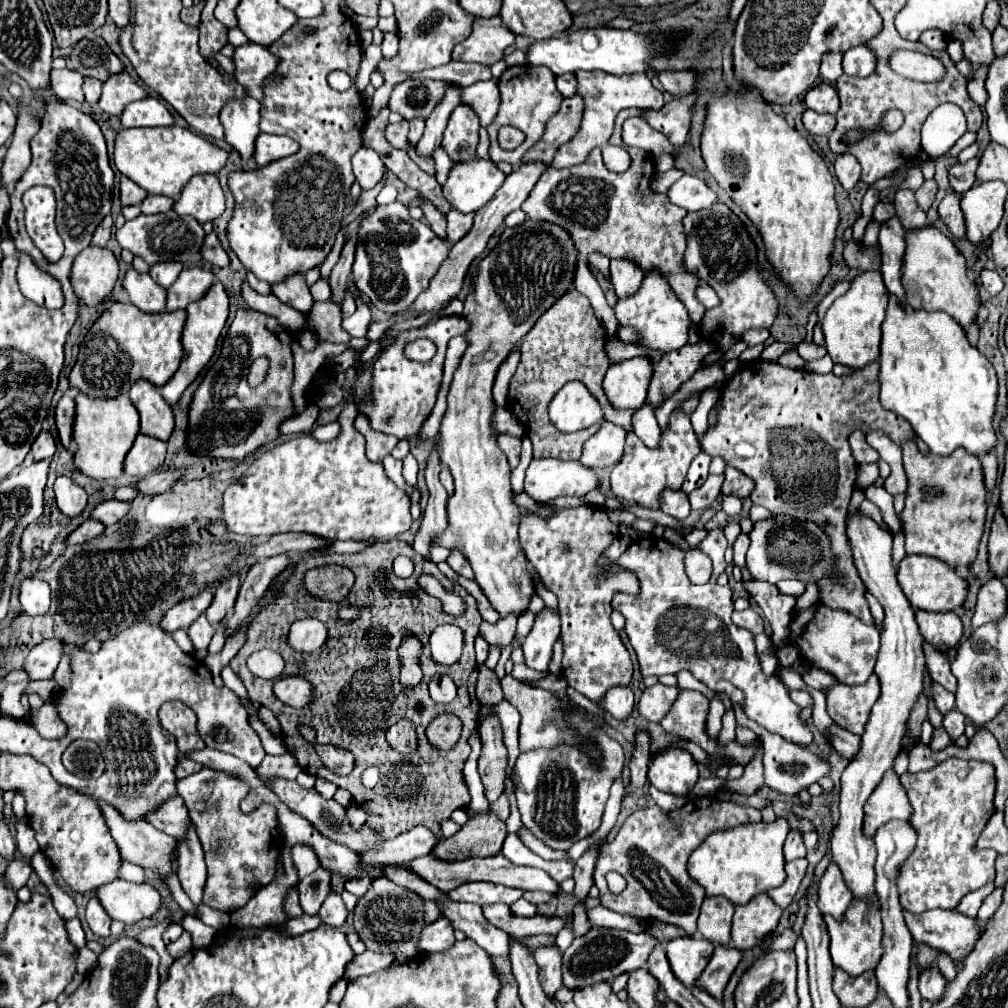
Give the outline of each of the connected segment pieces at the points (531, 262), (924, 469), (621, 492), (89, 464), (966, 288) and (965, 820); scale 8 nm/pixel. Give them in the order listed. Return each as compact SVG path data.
M525 221L513 229L505 229L501 233L501 239L497 247L477 265L477 271L473 275L473 291L465 299L463 317L469 319L471 331L465 333L469 339L469 349L465 351L453 381L449 389L449 409L445 411L441 419L439 433L435 437L435 449L441 457L441 463L445 463L451 469L451 475L455 477L455 493L449 497L447 503L447 529L433 539L433 545L443 547L457 547L461 549L473 571L475 581L479 583L485 597L495 605L495 609L505 617L507 613L523 613L529 605L529 597L533 591L533 577L525 559L525 553L519 545L517 527L519 527L519 507L511 499L511 483L509 483L509 467L505 455L497 447L497 439L491 435L491 415L495 411L495 403L491 397L491 385L497 373L497 367L501 361L513 351L521 337L529 333L529 329L535 325L535 319L567 291L567 287L573 281L575 273L575 259L577 251L571 243L571 237L567 237L567 231L561 227L553 227L551 223L531 223Z
M903 443L903 465L909 479L903 511L897 515L905 535L905 551L937 557L953 569L969 569L977 557L985 525L985 485L975 455L953 451L947 459L921 455L915 443Z
M673 413L673 419L669 421L669 429L661 435L661 447L659 449L647 449L643 443L639 443L635 433L627 433L625 453L621 461L611 471L611 489L617 499L621 501L635 501L641 507L659 509L659 493L665 487L681 489L683 481L687 479L687 471L691 461L699 455L701 447L693 433L693 425L687 415Z
M85 393L75 397L75 423L73 441L77 443L75 465L81 473L93 479L111 479L123 473L123 459L139 433L139 413L131 403L129 395L119 395L113 399L93 399Z
M925 227L907 233L905 239L907 239L907 251L903 257L903 287L907 303L913 309L945 311L967 331L977 321L979 289L967 277L965 257L957 251L953 241L935 227Z
M953 757L929 771L903 773L899 777L913 807L911 825L917 831L917 845L897 873L899 901L911 913L937 907L953 909L963 895L995 879L997 851L975 849L981 831L995 813L993 773L991 763Z

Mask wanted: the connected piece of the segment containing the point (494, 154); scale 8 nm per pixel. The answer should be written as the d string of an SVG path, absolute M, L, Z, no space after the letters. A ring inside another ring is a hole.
M521 65L521 67L507 67L499 79L499 91L501 91L501 107L499 113L495 117L495 121L487 127L489 131L489 157L499 163L499 161L507 161L511 165L519 165L519 159L527 153L529 147L533 147L543 131L545 131L545 123L547 119L559 109L561 103L561 93L555 87L555 75L551 75L551 71L547 67L531 67L531 65ZM503 125L513 125L517 129L521 129L525 133L525 143L519 145L513 151L503 151L497 145L497 131Z

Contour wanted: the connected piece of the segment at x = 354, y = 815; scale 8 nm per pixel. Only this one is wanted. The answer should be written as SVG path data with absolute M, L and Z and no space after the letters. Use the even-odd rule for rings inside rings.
M351 805L351 807L347 807L347 819L349 819L349 823L351 823L351 827L353 829L361 829L363 827L363 823L365 823L365 819L367 819L367 815L365 815L365 811L363 809L359 809L357 805Z

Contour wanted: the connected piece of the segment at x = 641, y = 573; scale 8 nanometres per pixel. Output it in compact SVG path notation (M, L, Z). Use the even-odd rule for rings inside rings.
M715 527L707 533L707 537L699 543L699 551L703 551L711 561L713 561L713 575L709 579L707 585L693 585L687 579L685 573L685 551L673 547L669 541L659 539L649 535L643 537L635 543L629 545L629 549L619 557L619 559L607 559L607 557L599 557L597 559L597 571L601 575L609 575L613 573L613 569L623 569L629 571L633 575L637 575L639 579L639 595L629 595L629 593L621 593L617 591L613 595L613 609L621 611L625 617L625 633L629 635L629 641L637 653L639 665L641 665L641 675L677 675L681 669L691 671L699 681L703 681L709 689L713 691L727 691L727 695L731 697L733 703L739 703L747 717L757 721L763 729L767 729L769 733L777 733L787 741L793 741L797 745L809 745L813 741L813 735L809 731L809 727L799 719L799 707L789 699L789 691L785 685L781 685L775 677L767 677L761 671L761 665L757 661L755 655L755 643L753 643L753 635L747 629L737 627L731 621L731 613L733 613L733 601L731 601L731 589L729 587L721 587L717 585L717 577L725 571L725 553L727 547L727 539L723 535L723 529Z

